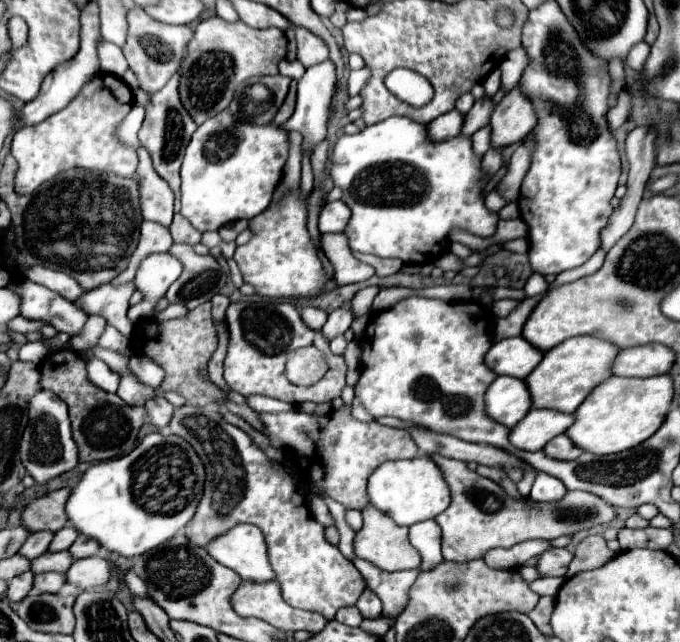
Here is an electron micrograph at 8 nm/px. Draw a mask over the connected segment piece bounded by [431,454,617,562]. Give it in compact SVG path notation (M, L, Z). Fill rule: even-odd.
M433 454L431 458L443 470L453 496L451 506L435 518L443 530L445 560L469 562L475 558L483 558L483 554L491 548L511 548L519 542L535 540L535 538L553 540L559 536L573 536L581 530L607 524L617 516L617 510L611 504L607 504L603 498L591 492L583 492L583 490L567 492L557 502L517 500L517 498L511 498L493 480L483 478L477 472L469 470L465 462L447 460L439 454Z

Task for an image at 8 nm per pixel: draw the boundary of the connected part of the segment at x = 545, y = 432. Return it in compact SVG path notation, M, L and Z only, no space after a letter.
M531 410L531 414L527 414L527 418L513 428L511 444L527 452L543 450L549 440L567 432L573 422L575 414L565 414L559 410Z

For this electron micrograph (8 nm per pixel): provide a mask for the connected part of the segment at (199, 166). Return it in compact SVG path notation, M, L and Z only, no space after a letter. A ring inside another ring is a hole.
M225 110L209 118L193 134L181 166L181 214L199 230L219 230L235 220L251 220L273 198L289 154L289 132L275 124L253 126L235 122Z

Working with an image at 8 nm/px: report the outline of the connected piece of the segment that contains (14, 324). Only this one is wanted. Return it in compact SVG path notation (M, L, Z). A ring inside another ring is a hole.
M17 316L11 320L6 327L9 331L27 334L30 332L37 332L41 327L47 326L47 324L49 324L49 322L33 321L22 316Z

